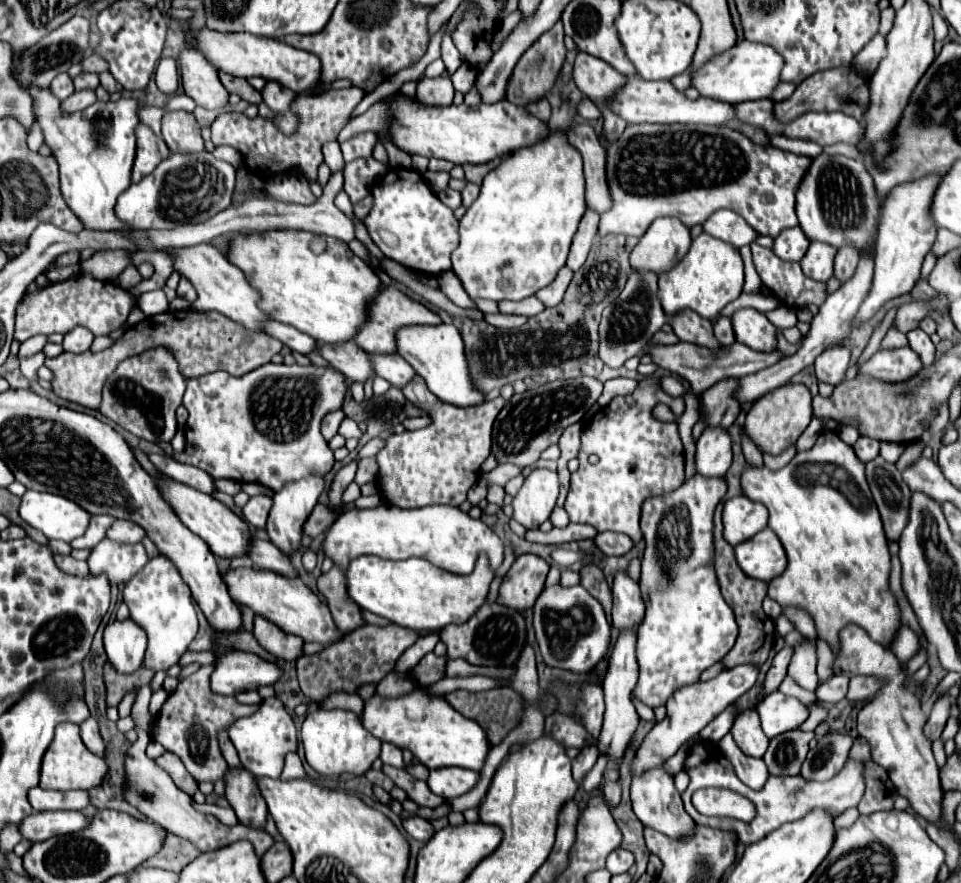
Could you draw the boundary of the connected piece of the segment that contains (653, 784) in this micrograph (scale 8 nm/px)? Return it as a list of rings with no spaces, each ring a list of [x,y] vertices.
[[[657,765],[655,769],[647,769],[641,775],[633,775],[631,781],[631,805],[635,815],[643,825],[649,825],[669,837],[685,837],[693,833],[693,819],[683,809],[683,801],[679,791],[675,789],[673,775],[669,775],[663,765]]]

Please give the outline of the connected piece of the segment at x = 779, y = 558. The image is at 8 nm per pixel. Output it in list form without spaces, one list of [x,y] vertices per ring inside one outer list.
[[[765,527],[749,541],[743,541],[735,547],[735,555],[739,561],[739,567],[753,579],[771,581],[773,577],[781,575],[787,567],[785,549],[779,541],[779,537]]]

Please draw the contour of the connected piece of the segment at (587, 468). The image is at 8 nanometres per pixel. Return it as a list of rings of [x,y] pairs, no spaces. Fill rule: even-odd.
[[[645,377],[639,381],[637,389],[629,395],[617,395],[609,401],[607,407],[599,409],[583,427],[581,431],[581,447],[579,447],[579,469],[571,473],[571,483],[569,483],[569,495],[565,499],[565,511],[573,523],[589,523],[597,531],[615,531],[615,533],[625,533],[631,537],[633,543],[641,541],[641,529],[639,529],[639,513],[641,513],[641,503],[647,497],[653,495],[663,495],[673,489],[677,489],[685,481],[685,459],[683,459],[683,445],[677,433],[677,423],[667,423],[659,421],[653,415],[655,405],[665,403],[673,415],[681,415],[685,411],[685,401],[683,397],[671,397],[667,395],[659,379],[655,377]],[[591,455],[597,455],[597,461],[589,461]]]

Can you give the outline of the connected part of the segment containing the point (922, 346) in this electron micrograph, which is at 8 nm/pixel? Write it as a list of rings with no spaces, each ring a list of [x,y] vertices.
[[[913,329],[911,333],[907,333],[909,339],[909,347],[921,357],[923,365],[931,365],[931,361],[935,361],[935,345],[931,343],[929,335],[923,329]]]

